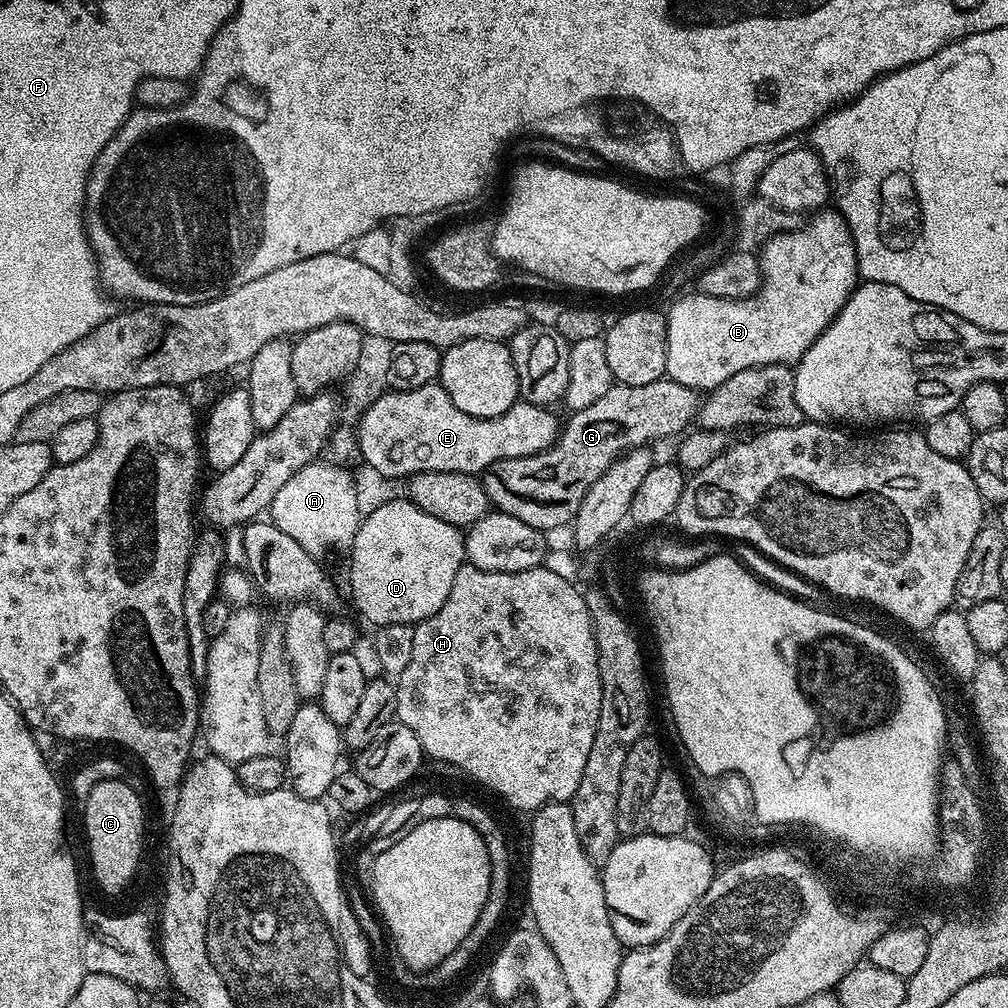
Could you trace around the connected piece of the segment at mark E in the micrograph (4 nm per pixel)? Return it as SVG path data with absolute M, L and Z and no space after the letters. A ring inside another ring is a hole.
M433 382L418 390L409 392L384 391L370 407L359 413L360 425L354 428L358 456L361 456L380 476L389 476L392 480L403 481L419 472L471 472L483 473L494 462L519 456L533 456L545 452L556 441L558 420L555 411L538 404L518 402L506 410L506 414L494 418L474 418L470 414L462 414L454 402L450 402L450 394Z

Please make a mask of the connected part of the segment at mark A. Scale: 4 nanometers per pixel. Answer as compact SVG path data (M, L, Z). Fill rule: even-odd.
M313 462L298 470L298 474L274 494L270 509L271 523L317 558L323 557L327 548L351 549L362 519L355 478L336 464L320 463Z

